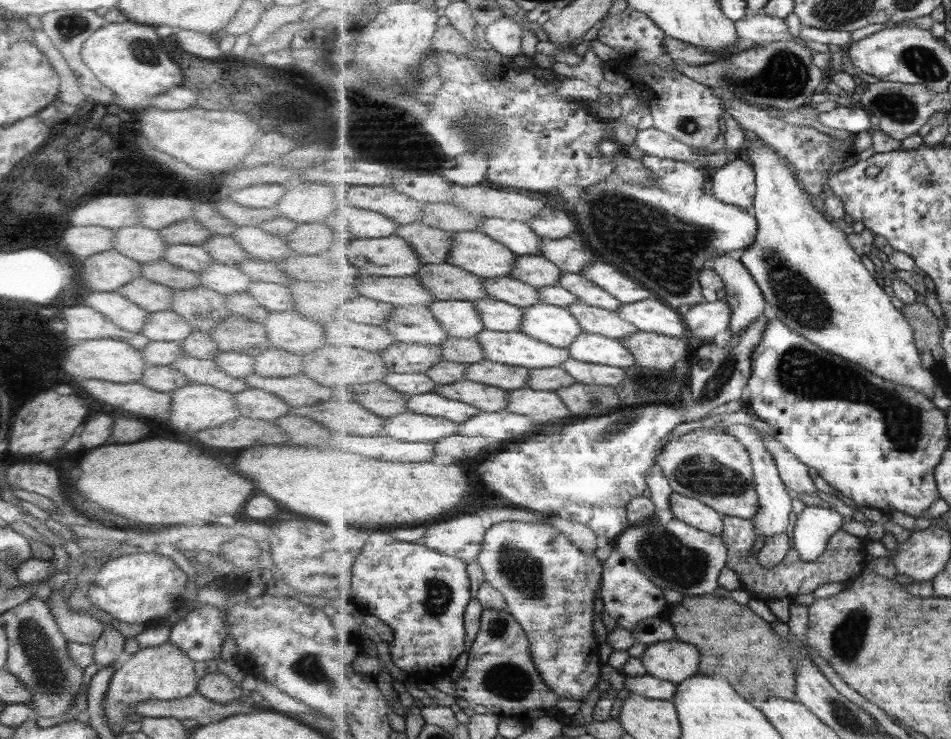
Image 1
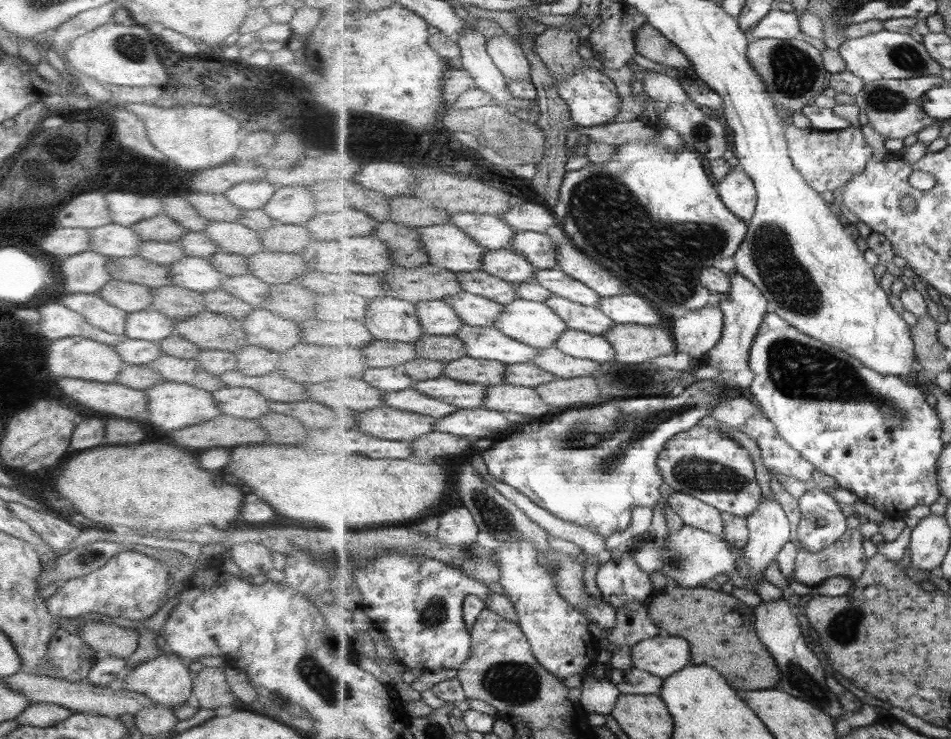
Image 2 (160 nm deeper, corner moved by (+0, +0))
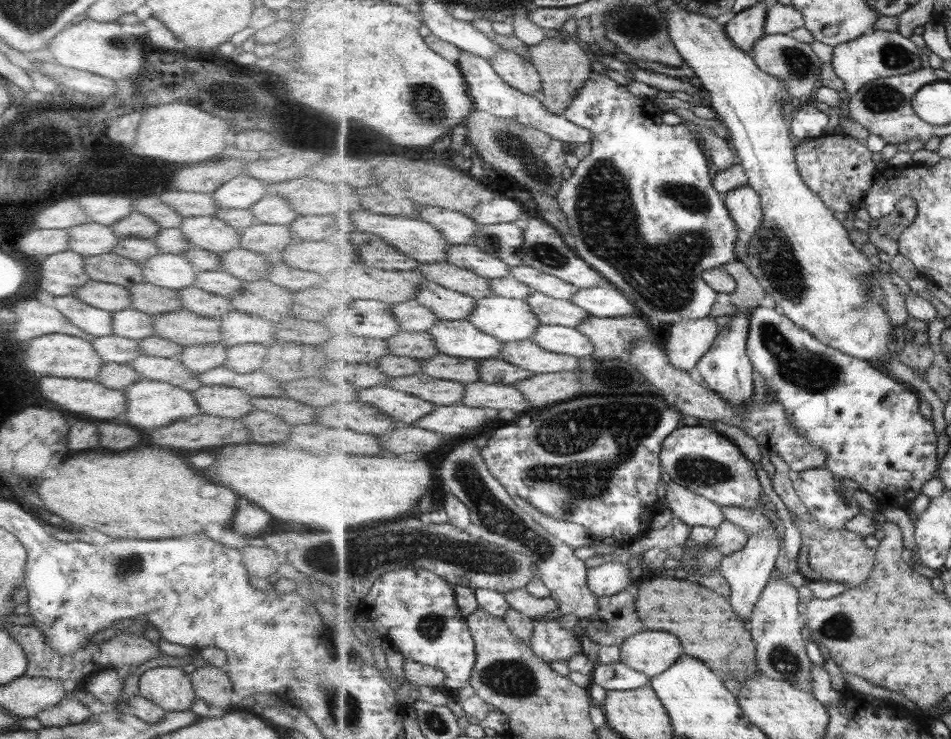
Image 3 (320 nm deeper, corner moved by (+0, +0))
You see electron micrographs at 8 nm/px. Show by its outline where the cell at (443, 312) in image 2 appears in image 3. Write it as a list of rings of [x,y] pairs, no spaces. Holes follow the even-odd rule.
[[[415,298],[392,305],[391,312],[404,332],[429,333],[433,326],[439,324],[439,319],[432,309],[421,306]]]

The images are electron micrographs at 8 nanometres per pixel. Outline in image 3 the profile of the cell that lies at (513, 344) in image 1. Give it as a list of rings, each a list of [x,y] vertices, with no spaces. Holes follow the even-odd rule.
[[[439,320],[429,333],[441,353],[464,359],[497,359],[506,344],[479,331],[469,320]]]

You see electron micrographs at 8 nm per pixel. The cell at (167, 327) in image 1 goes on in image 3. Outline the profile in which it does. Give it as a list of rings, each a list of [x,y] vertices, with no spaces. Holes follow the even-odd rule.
[[[124,308],[111,313],[111,335],[130,340],[143,340],[153,336],[151,316],[132,308]]]

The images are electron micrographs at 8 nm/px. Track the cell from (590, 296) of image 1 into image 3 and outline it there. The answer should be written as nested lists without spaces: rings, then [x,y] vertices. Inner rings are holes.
[[[528,265],[511,267],[510,274],[517,280],[530,286],[533,290],[553,298],[558,298],[559,300],[570,300],[579,290],[570,282],[565,282],[563,278],[547,274]]]

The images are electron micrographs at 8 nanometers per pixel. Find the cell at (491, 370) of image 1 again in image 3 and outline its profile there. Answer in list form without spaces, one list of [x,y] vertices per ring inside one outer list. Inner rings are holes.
[[[439,353],[428,359],[422,358],[420,361],[422,362],[421,373],[436,379],[455,381],[463,385],[481,381],[477,359],[464,359]]]

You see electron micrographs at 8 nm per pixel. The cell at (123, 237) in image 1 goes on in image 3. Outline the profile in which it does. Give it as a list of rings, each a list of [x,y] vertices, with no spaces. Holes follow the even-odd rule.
[[[87,222],[67,228],[66,249],[79,257],[98,256],[110,252],[118,240],[110,227]]]

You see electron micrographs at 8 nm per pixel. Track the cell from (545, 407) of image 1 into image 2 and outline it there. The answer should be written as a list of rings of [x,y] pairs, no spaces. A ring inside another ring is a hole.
[[[500,384],[486,387],[484,408],[499,412],[517,412],[531,417],[557,414],[560,410],[551,408],[534,388],[513,384]]]

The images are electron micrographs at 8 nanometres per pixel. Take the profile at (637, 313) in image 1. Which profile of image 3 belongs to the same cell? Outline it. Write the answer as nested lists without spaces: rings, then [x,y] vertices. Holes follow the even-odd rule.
[[[607,279],[597,288],[579,289],[570,300],[599,318],[621,318],[640,314],[635,303]]]

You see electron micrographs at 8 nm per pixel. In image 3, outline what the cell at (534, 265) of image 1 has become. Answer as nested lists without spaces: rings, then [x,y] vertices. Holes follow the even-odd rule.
[[[474,245],[449,246],[447,261],[457,267],[473,270],[475,274],[489,279],[511,276],[511,267],[507,263]]]

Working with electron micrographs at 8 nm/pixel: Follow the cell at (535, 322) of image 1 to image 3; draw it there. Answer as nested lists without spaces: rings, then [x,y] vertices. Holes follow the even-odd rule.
[[[488,296],[487,298],[476,299],[477,306],[469,316],[469,322],[475,325],[481,332],[485,332],[497,340],[505,343],[535,338],[543,322],[534,313],[533,308],[525,300],[514,299],[505,296]]]

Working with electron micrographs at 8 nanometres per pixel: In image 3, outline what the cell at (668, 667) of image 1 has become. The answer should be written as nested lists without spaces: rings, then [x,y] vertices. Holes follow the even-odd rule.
[[[645,630],[631,635],[621,647],[621,662],[649,678],[659,677],[686,654],[674,633]]]

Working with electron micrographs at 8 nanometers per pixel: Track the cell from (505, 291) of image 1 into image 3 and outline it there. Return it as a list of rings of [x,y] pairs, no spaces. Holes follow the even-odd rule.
[[[448,262],[423,264],[423,266],[419,266],[418,270],[431,282],[476,299],[494,295],[493,289],[490,287],[490,279],[475,274],[473,270],[460,268]]]

